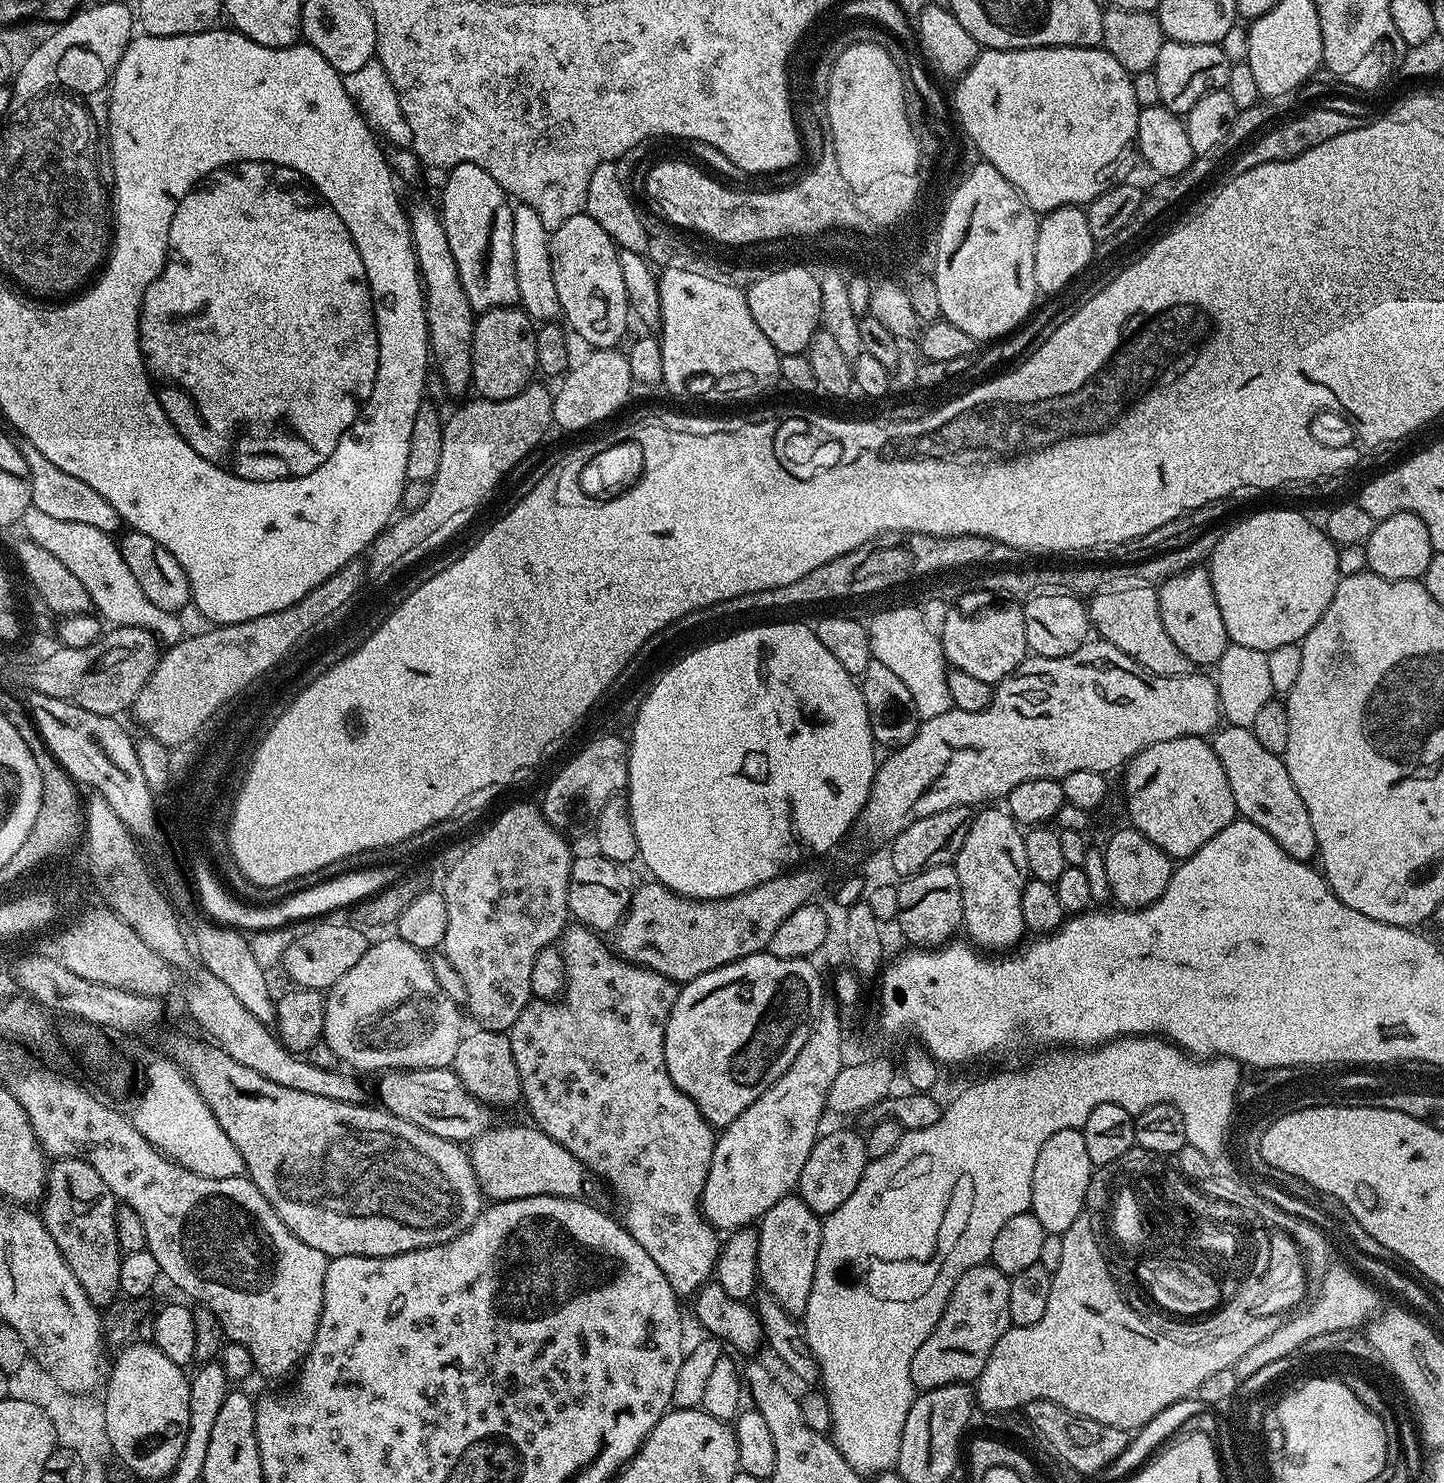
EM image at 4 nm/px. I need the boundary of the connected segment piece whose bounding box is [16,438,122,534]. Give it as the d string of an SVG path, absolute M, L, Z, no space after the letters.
M17 439L16 446L26 460L32 508L37 513L47 514L53 522L82 522L82 526L94 526L109 534L121 531L122 521L118 510L114 510L114 506L110 506L110 502L106 502L106 498L98 494L98 490L93 490L86 486L86 482L66 474L66 470L58 470L58 466L54 466L54 462L50 462L50 458L46 458L46 454L42 454L42 450L38 450L38 446L34 446L29 440Z

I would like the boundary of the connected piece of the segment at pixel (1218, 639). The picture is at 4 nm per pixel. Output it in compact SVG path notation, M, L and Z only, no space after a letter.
M1197 566L1174 574L1160 585L1158 595L1162 626L1166 634L1170 634L1174 646L1178 646L1178 650L1182 650L1182 654L1186 654L1194 666L1215 666L1228 649L1230 641L1226 634L1226 622L1222 622L1222 614L1218 610L1218 598L1214 598L1212 576L1207 567Z

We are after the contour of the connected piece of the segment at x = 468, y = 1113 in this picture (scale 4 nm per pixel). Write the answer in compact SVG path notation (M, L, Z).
M451 1068L388 1070L379 1080L379 1103L385 1112L393 1112L398 1118L414 1122L422 1126L422 1130L438 1134L438 1138L471 1142L493 1127L493 1109L480 1100L475 1100Z

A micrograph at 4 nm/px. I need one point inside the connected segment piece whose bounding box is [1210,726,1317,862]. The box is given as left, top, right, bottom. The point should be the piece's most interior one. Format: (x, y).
(1263, 793)

